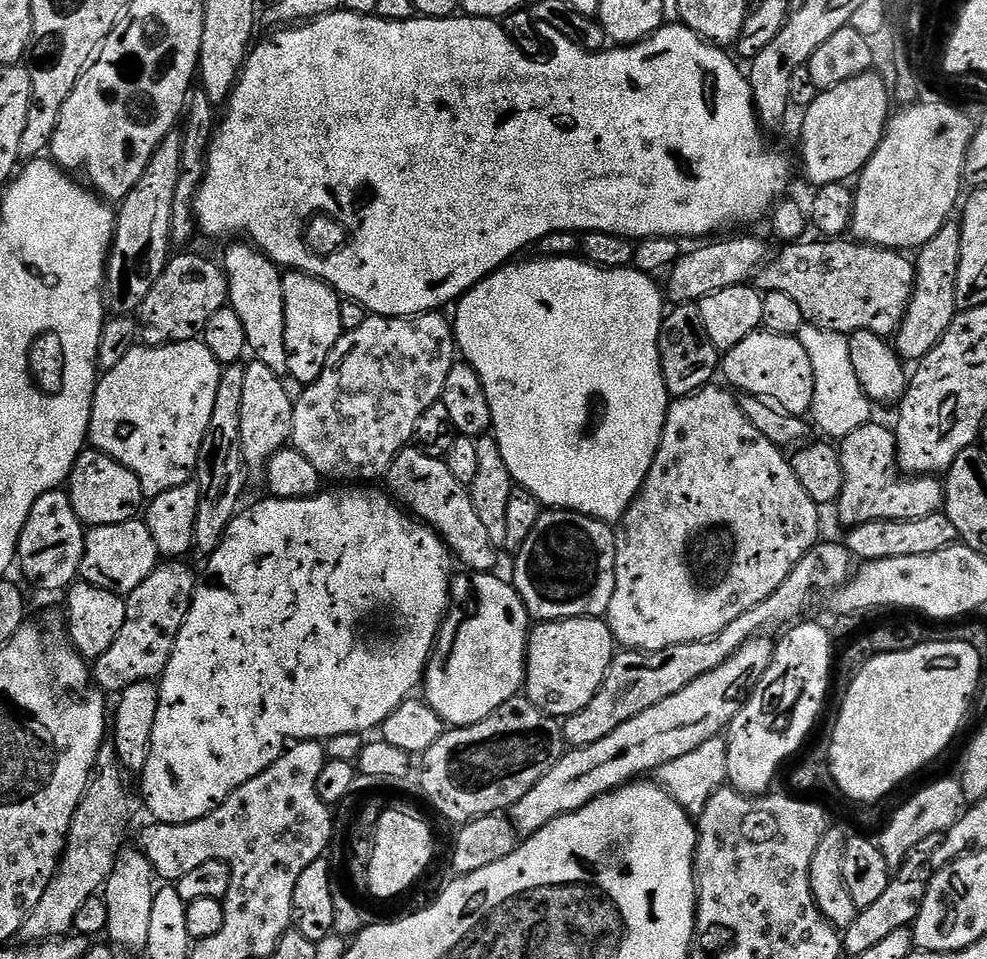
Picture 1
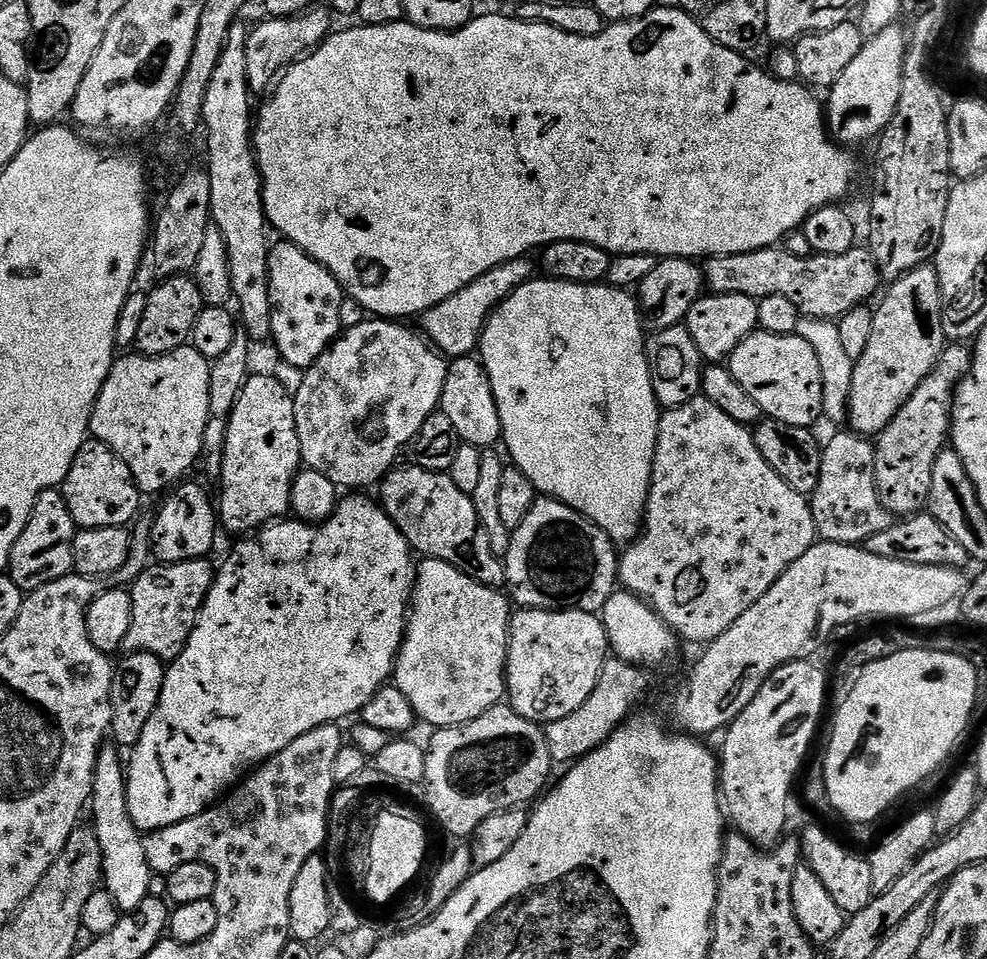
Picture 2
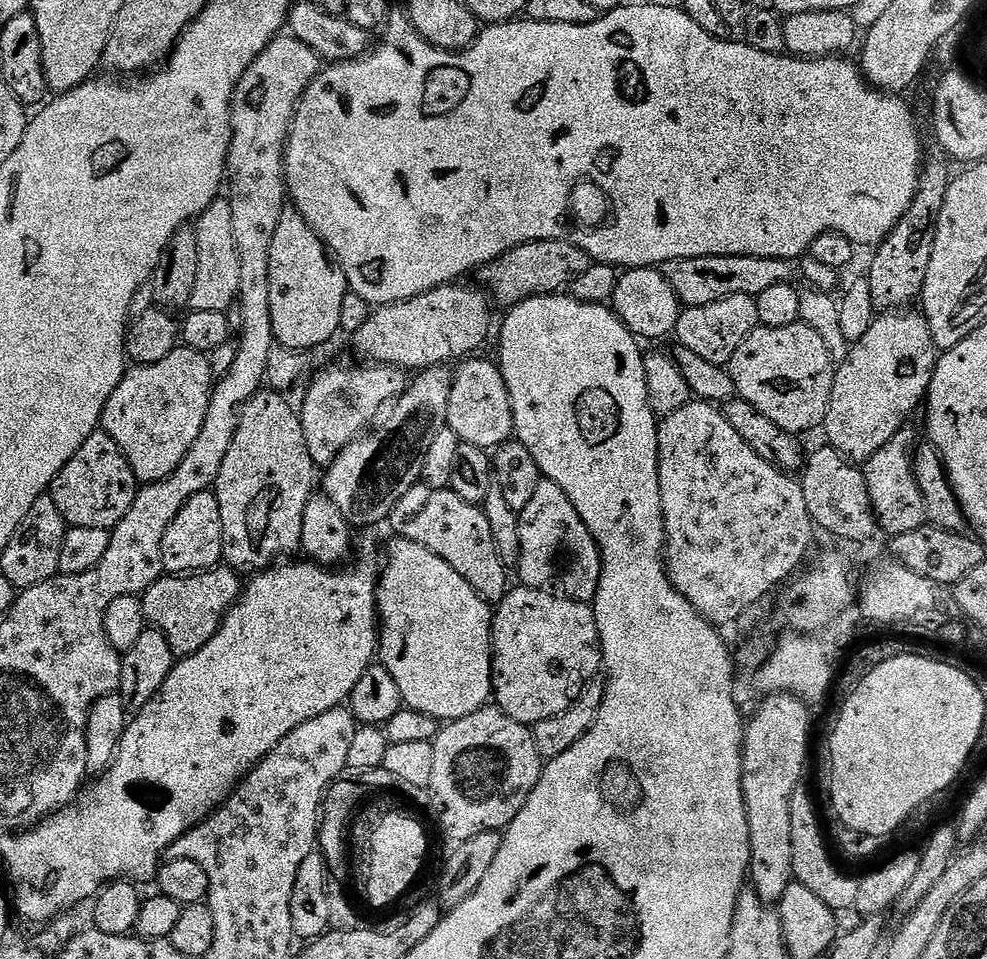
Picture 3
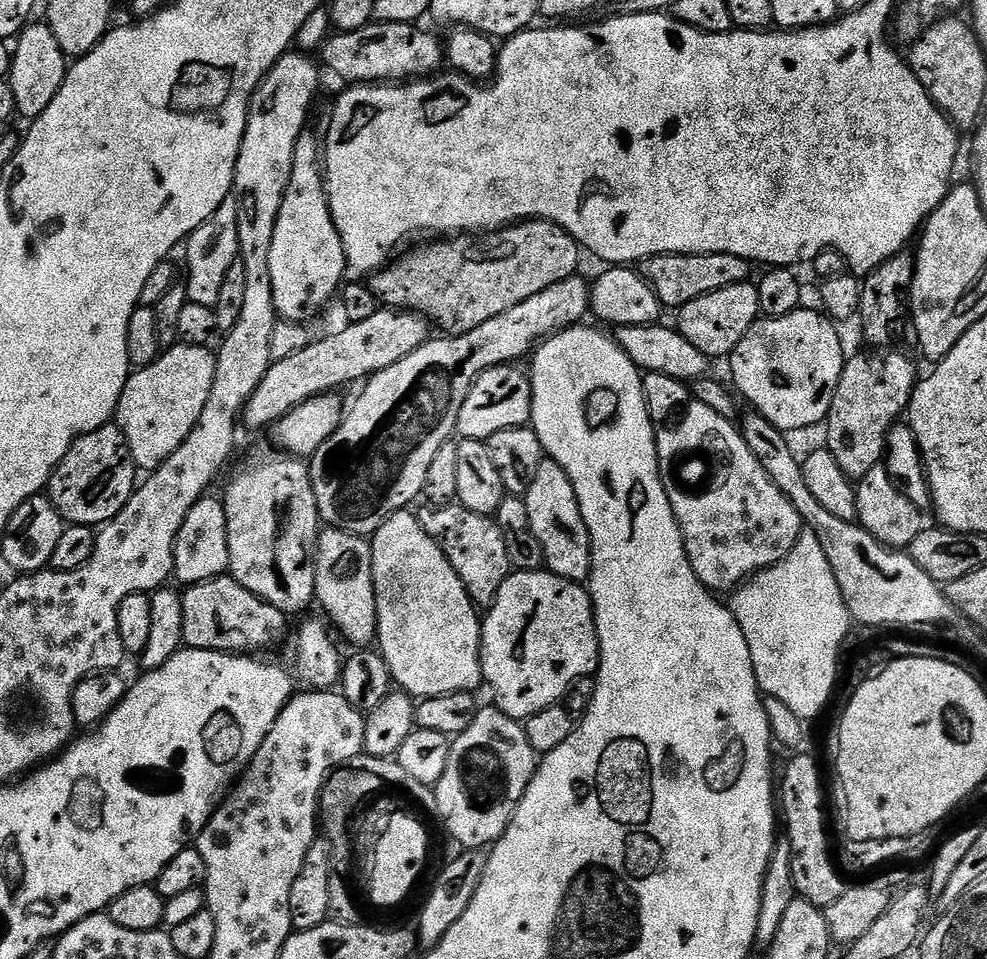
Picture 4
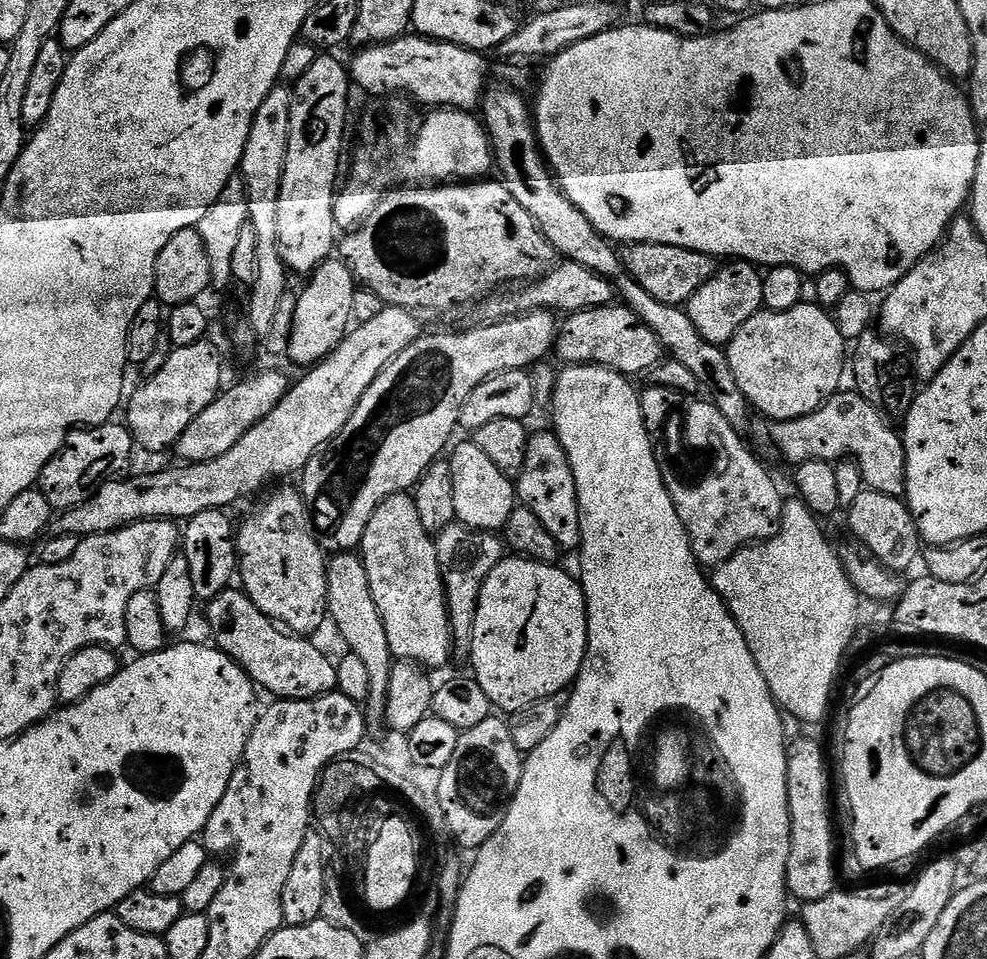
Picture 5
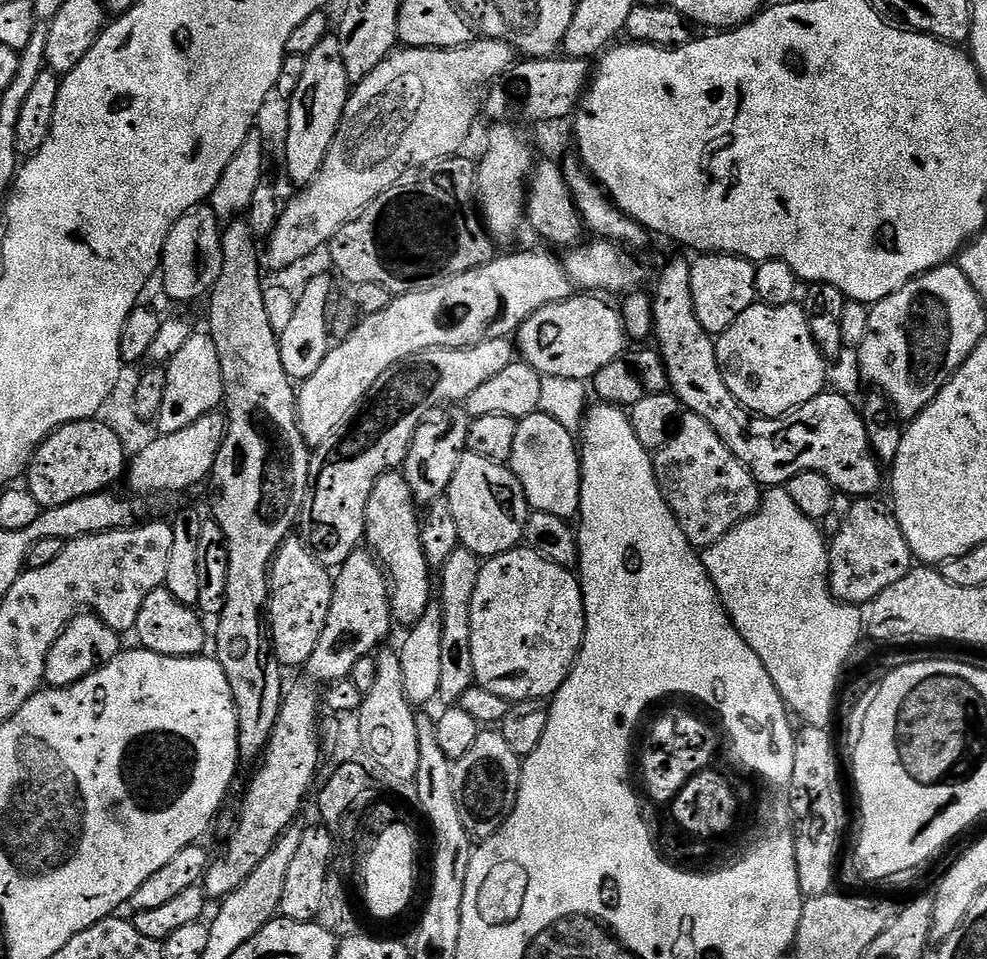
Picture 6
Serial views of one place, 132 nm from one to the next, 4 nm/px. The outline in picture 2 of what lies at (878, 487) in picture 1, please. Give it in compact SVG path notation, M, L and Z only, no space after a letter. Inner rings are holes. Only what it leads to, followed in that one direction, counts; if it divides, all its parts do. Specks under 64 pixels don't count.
M836 430L828 444L826 440L822 448L822 470L818 474L818 486L810 497L816 535L821 541L864 546L870 538L874 538L874 534L890 530L894 517L878 498L874 478L875 457L875 443L859 432Z

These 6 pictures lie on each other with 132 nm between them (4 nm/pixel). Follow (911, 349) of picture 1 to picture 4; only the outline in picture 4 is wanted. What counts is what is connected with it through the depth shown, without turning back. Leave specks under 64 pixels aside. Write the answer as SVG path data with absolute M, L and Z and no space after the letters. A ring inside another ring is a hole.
M888 350L883 354L872 354L876 356L852 356L847 357L844 369L842 370L842 378L838 382L838 390L834 390L834 402L828 411L828 418L826 421L826 429L828 428L828 441L826 447L830 454L834 454L834 458L838 461L838 466L842 466L842 474L846 474L854 482L859 482L862 478L866 478L866 474L870 474L870 470L874 470L874 466L882 463L886 456L886 449L888 447L888 434L892 431L897 422L905 415L908 403L912 397L912 392L916 389L918 383L918 375L916 376L916 364L908 356L903 356L903 351Z

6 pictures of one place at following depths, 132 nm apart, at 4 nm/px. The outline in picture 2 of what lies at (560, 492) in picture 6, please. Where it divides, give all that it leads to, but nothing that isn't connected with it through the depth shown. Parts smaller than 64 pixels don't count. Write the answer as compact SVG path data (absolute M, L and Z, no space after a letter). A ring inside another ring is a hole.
M537 498L522 526L511 529L510 550L502 557L506 592L513 605L525 608L578 610L603 613L608 599L618 588L618 548L600 527L578 514L561 500Z

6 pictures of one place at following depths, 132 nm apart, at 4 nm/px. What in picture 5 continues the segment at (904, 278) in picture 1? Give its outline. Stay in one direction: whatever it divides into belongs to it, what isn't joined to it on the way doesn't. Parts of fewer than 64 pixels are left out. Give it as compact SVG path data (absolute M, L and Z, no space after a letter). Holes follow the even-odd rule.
M634 244L622 256L623 271L633 276L642 290L646 290L646 294L654 294L658 302L677 306L687 305L689 298L702 286L706 286L706 282L710 282L717 267L717 261L713 257L665 244Z

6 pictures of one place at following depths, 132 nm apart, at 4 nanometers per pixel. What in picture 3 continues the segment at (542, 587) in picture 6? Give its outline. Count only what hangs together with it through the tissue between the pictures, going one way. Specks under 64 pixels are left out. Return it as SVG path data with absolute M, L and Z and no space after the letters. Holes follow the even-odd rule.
M513 587L494 608L492 655L495 707L514 718L514 722L529 726L542 722L542 718L554 718L554 714L565 712L578 699L585 684L597 679L601 671L602 653L596 616L588 604L580 604L563 595L538 588Z

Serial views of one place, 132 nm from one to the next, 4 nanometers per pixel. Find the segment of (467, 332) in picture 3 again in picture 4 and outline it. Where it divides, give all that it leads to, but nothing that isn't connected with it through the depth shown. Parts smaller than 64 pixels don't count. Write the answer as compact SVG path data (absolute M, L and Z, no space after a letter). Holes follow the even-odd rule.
M377 310L371 318L366 318L366 322L357 324L345 323L341 332L332 332L329 336L313 339L312 344L306 346L304 350L283 358L282 361L273 361L266 370L266 378L258 382L258 390L250 394L250 402L246 402L242 417L243 427L248 428L268 428L271 429L282 417L290 414L302 402L306 402L315 396L326 396L335 393L336 388L343 384L352 384L355 380L359 382L367 381L368 377L386 370L386 366L394 366L394 362L402 362L406 354L414 354L418 346L422 346L430 339L430 324L425 317L415 312L402 312L399 310Z

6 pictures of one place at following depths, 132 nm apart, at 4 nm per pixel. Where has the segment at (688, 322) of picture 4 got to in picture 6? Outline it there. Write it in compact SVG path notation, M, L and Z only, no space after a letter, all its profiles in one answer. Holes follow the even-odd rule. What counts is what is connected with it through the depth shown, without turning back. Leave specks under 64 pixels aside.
M729 252L700 254L691 261L692 293L696 303L696 313L709 336L719 338L752 304L756 298L756 264L745 256L732 256Z

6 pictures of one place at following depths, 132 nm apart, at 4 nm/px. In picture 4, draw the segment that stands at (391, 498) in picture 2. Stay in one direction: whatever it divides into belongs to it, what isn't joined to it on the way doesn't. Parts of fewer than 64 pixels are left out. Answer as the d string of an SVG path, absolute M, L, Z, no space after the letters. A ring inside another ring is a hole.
M459 502L424 506L424 509L419 509L418 515L422 530L434 538L442 554L446 554L450 566L454 566L458 578L462 578L462 586L466 586L472 603L480 610L491 608L502 582L506 582L513 571L510 554L506 554L506 537L495 519L474 514L474 510L466 510Z

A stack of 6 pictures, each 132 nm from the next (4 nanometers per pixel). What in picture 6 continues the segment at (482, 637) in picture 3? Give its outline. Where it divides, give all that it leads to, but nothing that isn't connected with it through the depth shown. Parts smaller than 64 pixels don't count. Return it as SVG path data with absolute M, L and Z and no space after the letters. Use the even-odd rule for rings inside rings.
M403 471L384 472L370 494L370 502L366 502L364 540L390 577L392 614L397 625L416 624L428 604L434 600L434 572L426 562L420 537L421 523L418 501L410 490L410 482L406 482Z

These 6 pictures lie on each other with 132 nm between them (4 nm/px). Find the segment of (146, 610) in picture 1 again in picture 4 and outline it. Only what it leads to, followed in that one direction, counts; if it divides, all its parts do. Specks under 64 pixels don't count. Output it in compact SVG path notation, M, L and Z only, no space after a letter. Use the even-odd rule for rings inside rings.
M230 574L207 580L201 584L189 584L182 592L182 634L184 644L190 648L233 654L264 654L267 648L282 643L284 635L286 635L286 640L289 635L288 624L290 624L289 617L285 616L282 610L278 610L262 598L250 594L250 590L246 590L246 586L242 586Z

